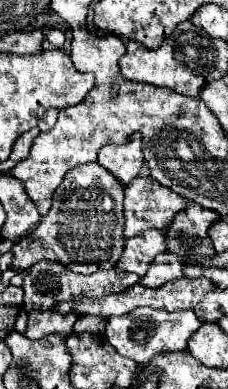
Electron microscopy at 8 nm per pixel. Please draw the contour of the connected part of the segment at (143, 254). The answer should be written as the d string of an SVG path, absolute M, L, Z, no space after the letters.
M149 228L147 232L139 232L139 236L127 238L127 244L125 244L123 256L119 258L117 268L125 272L135 272L139 278L143 278L147 274L151 260L163 252L167 252L165 230Z

